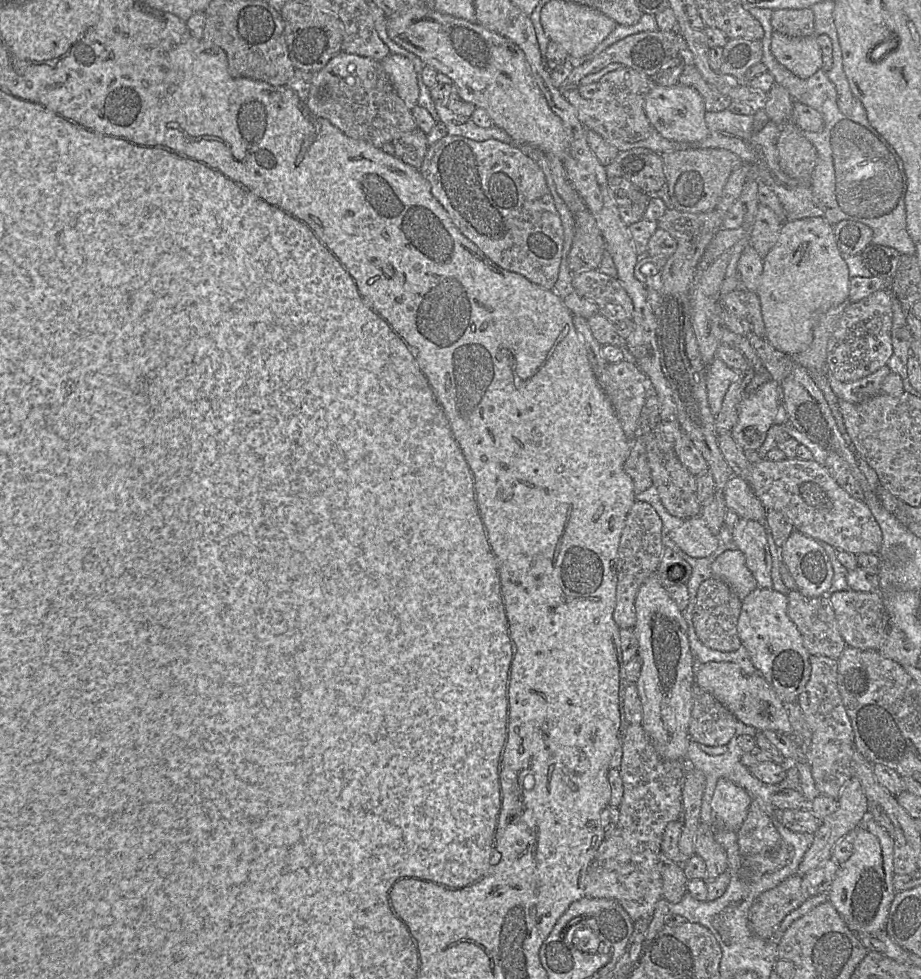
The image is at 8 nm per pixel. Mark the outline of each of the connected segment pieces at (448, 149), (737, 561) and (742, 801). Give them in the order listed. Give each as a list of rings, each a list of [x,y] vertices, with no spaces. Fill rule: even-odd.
[[[447,134],[428,146],[419,171],[452,223],[489,259],[544,289],[554,289],[563,250],[563,226],[543,171],[518,145],[496,139],[475,141]]]
[[[727,550],[719,555],[711,565],[713,576],[724,580],[743,600],[758,584],[746,565],[744,554],[739,550]]]
[[[720,778],[711,800],[711,810],[714,814],[711,829],[737,832],[748,813],[750,804],[751,798],[743,788],[726,778]]]

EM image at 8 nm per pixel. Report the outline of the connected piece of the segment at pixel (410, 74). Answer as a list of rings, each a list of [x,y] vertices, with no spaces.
[[[390,53],[380,61],[398,96],[411,110],[417,105],[419,87],[412,62],[399,54]]]

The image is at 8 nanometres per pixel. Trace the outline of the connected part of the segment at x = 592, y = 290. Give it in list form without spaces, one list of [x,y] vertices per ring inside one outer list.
[[[597,269],[574,272],[572,285],[578,295],[596,303],[598,312],[613,324],[632,318],[632,300],[617,278]]]

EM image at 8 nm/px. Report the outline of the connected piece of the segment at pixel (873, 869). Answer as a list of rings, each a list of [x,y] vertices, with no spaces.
[[[868,812],[851,832],[851,839],[853,853],[848,860],[839,864],[827,892],[828,901],[851,931],[857,935],[871,934],[885,928],[889,908],[897,894],[893,886],[894,840]]]

